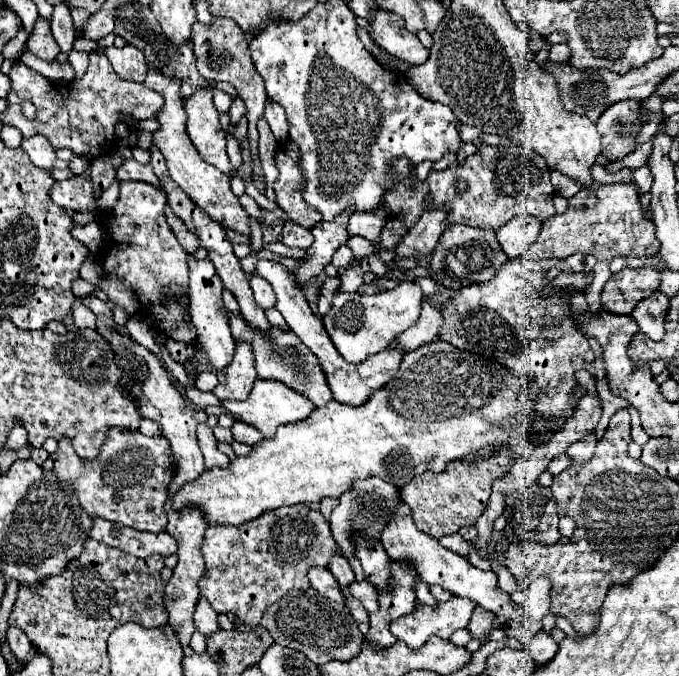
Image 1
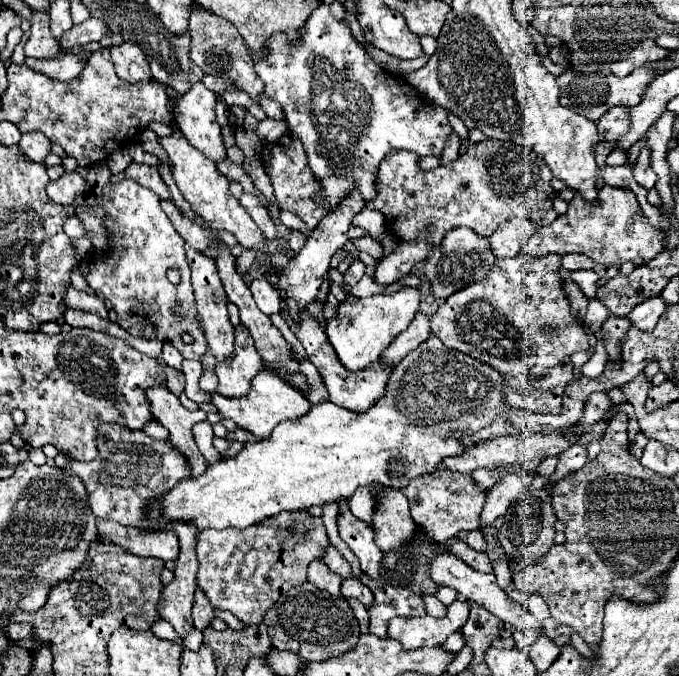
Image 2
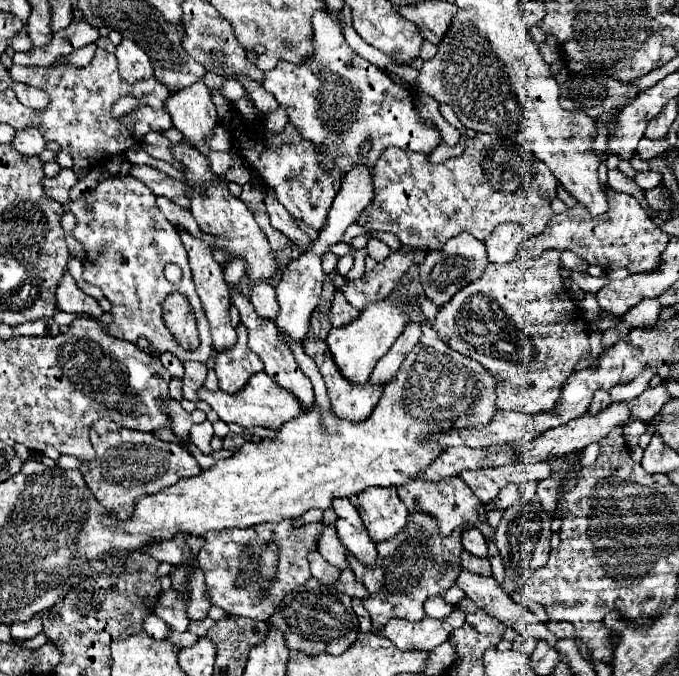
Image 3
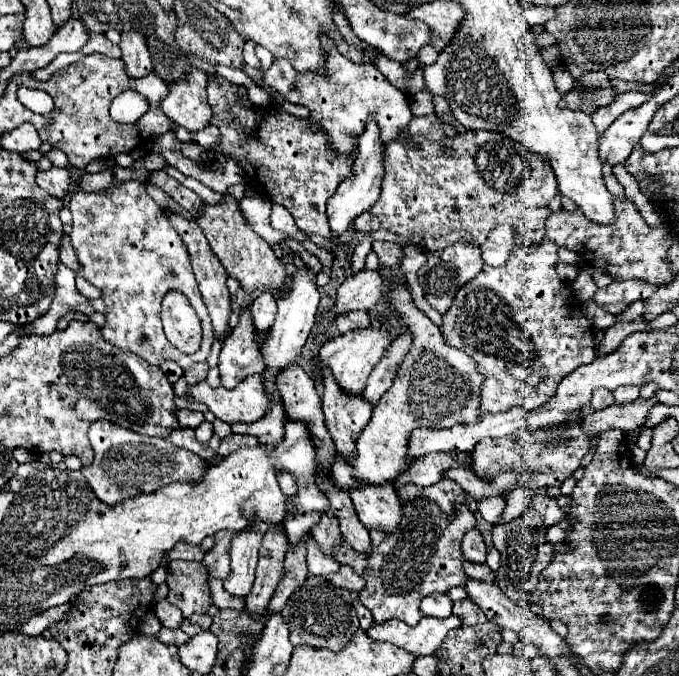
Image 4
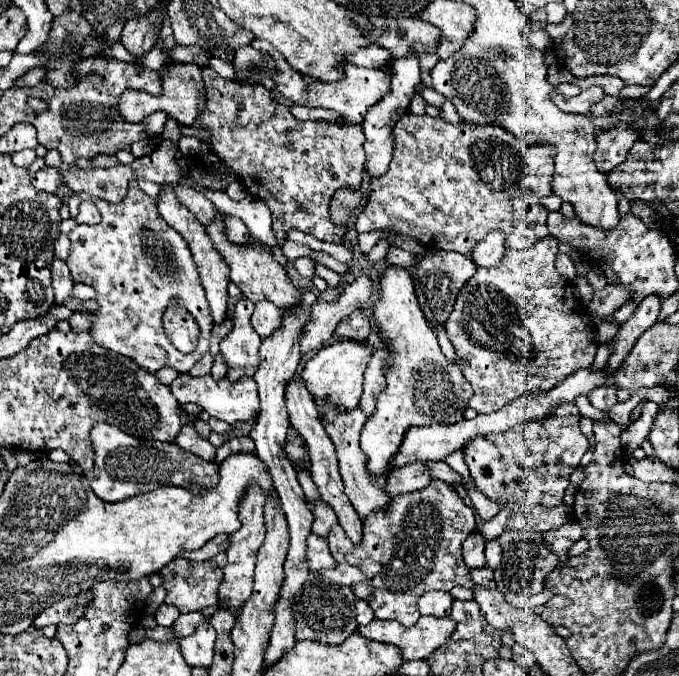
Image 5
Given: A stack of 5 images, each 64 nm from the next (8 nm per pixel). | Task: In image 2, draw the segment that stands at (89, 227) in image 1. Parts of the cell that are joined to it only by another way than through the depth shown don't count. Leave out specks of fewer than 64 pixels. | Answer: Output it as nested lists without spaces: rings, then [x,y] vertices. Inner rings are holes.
[[[68,216],[68,220],[64,222],[64,232],[66,232],[70,238],[82,238],[82,236],[84,236],[84,228],[82,228],[82,224],[78,222],[76,216]]]

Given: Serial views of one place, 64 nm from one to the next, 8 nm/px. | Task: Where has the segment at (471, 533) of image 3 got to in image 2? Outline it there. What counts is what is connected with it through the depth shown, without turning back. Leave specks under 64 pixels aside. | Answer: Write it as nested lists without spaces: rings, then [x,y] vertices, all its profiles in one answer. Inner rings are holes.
[[[472,530],[472,532],[460,532],[458,540],[462,540],[464,544],[468,544],[472,550],[476,552],[486,552],[486,542],[482,538],[480,530]]]

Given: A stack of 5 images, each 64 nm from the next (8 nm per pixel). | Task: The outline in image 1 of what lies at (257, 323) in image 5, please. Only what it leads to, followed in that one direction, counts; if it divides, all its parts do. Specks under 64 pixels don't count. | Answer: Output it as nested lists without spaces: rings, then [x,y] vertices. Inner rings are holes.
[[[254,276],[250,280],[250,288],[254,292],[254,298],[256,298],[256,304],[262,308],[262,310],[268,310],[268,308],[274,308],[276,306],[276,294],[272,292],[272,286],[260,278],[260,276]]]

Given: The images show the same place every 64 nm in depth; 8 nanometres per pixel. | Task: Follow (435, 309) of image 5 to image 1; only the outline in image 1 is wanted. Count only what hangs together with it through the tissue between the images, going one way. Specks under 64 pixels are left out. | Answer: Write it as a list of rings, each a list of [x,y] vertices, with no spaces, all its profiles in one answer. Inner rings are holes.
[[[464,224],[448,226],[430,258],[430,278],[446,290],[460,290],[464,286],[490,280],[490,276],[494,276],[508,260],[508,256],[500,252],[494,234],[496,232],[484,232],[480,228],[468,228]]]

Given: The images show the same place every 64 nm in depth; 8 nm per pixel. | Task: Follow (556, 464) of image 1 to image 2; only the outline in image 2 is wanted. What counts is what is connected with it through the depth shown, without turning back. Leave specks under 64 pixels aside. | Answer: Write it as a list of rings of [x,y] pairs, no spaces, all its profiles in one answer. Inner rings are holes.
[[[552,456],[552,460],[542,460],[538,466],[536,466],[536,476],[552,476],[554,470],[556,470],[556,464],[558,464],[558,458]]]

